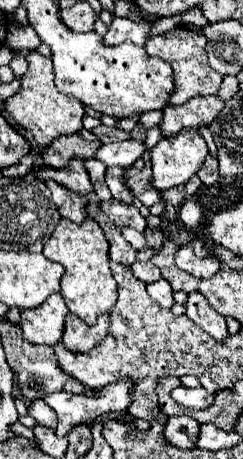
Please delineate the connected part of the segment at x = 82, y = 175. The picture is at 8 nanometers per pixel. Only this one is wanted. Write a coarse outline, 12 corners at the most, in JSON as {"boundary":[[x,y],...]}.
{"boundary":[[83,162],[53,170],[33,166],[41,180],[55,180],[77,194],[95,194]]}

